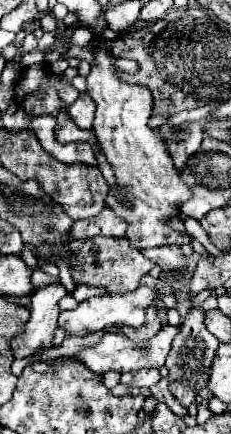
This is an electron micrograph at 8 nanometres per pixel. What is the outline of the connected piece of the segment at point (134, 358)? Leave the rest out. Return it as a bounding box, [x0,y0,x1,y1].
[75,325,179,375]

